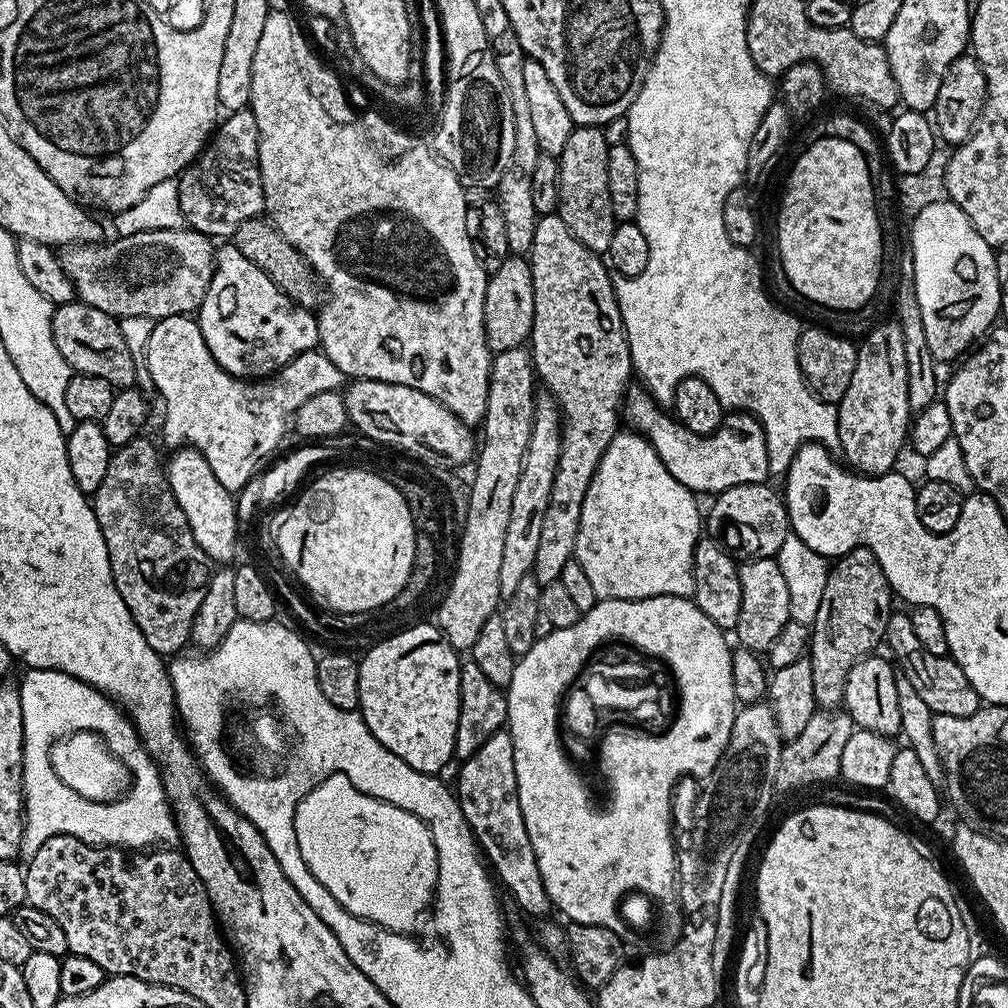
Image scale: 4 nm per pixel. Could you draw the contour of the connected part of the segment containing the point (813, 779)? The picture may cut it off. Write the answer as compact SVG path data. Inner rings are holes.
M818 710L810 718L806 730L781 747L776 771L776 788L788 792L791 788L804 788L807 784L824 784L840 776L842 749L850 742L854 725L843 710Z

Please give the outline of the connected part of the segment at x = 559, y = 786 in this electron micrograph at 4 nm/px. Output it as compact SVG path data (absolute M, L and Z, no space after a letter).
M655 596L654 598L642 598L641 600L601 600L597 599L589 612L583 613L574 626L554 628L546 638L537 640L534 646L524 656L516 661L514 678L506 689L508 698L508 722L507 727L512 734L514 746L514 770L518 778L518 802L522 806L522 818L526 822L526 834L530 834L530 846L534 846L534 858L538 858L538 874L542 874L542 882L546 886L546 894L550 894L553 909L564 916L573 924L593 924L594 926L606 926L613 928L621 919L620 907L616 905L616 896L624 892L624 888L644 888L644 892L652 892L652 896L678 896L678 848L672 845L672 787L679 776L700 776L706 778L714 770L718 758L726 750L726 742L730 742L730 730L734 726L734 718L738 711L736 695L734 694L734 678L732 677L732 648L726 637L725 629L714 626L702 610L698 610L696 601L687 596Z

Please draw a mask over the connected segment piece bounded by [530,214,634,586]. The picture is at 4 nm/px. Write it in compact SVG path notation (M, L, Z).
M559 214L537 219L530 263L534 278L532 366L539 383L548 387L547 395L555 398L562 417L560 457L530 573L543 586L557 583L566 562L574 558L582 502L606 446L621 427L622 405L634 369L612 285L613 273L597 253L570 234L570 226Z

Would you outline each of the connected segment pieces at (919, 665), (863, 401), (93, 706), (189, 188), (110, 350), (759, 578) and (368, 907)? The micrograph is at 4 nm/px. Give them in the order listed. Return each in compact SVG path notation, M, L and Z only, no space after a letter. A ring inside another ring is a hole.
M896 610L888 617L884 640L886 648L888 644L889 650L892 651L890 656L899 675L913 684L914 690L921 696L922 702L930 706L932 713L937 716L950 714L954 718L966 718L982 707L978 690L970 686L970 678L966 678L962 666L958 666L958 662L953 660L951 655L930 654L930 650L925 650L922 642L918 642L918 637L914 635L914 626L910 626L907 611Z
M880 323L869 336L859 341L850 386L846 386L846 394L842 394L840 403L835 405L839 451L844 451L843 459L849 469L866 476L881 476L897 467L896 459L899 458L900 451L906 448L910 417L913 415L906 386L906 346L902 346L902 330L899 323L888 323Z
M28 668L25 673L24 681L18 684L24 735L24 841L21 853L30 858L46 838L55 836L73 836L87 844L125 850L175 845L178 840L176 817L160 780L160 768L145 750L136 728L120 705L65 672ZM75 732L95 732L123 762L130 783L119 798L111 802L87 800L60 781L52 768L54 738L73 736Z
M251 107L227 113L219 121L208 143L178 179L184 222L194 231L209 238L230 238L242 222L257 219L265 211L264 187L258 118L254 118Z
M77 298L68 304L55 305L52 314L52 333L54 346L58 346L58 354L66 358L73 373L94 374L94 378L106 378L113 388L131 388L138 380L137 357L130 354L130 346L126 346L126 338L122 338L120 320L106 314L106 310L98 310L98 306L90 306Z
M745 560L740 569L740 609L738 622L734 629L739 647L749 648L754 653L767 653L768 647L782 634L790 614L790 590L786 587L786 578L782 578L782 570L778 562L771 560Z
M346 772L332 773L302 797L294 814L294 834L298 834L298 850L302 850L302 862L306 862L306 866L310 866L310 874L314 874L314 878L318 878L318 882L322 882L322 886L326 886L326 890L330 890L330 894L334 894L334 898L350 914L359 916L362 920L370 920L373 924L378 924L390 932L408 934L413 931L411 928L419 922L420 915L424 911L424 915L429 911L436 891L436 847L430 830L414 814L393 804L382 802L373 796L367 796L365 792L358 790L358 786L354 786L354 782L350 782Z

